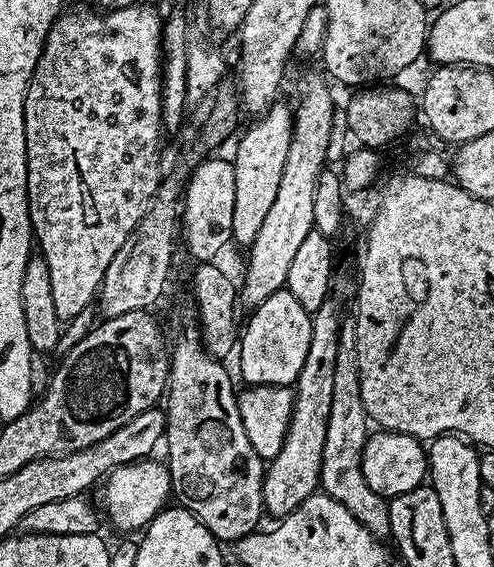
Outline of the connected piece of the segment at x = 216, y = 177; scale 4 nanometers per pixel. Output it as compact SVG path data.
M209 157L206 158L204 161L196 164L192 168L191 174L188 176L187 182L185 183L185 197L183 200L183 210L181 212L181 217L179 220L179 231L180 234L183 236L183 247L190 251L191 254L194 255L194 260L197 261L213 261L216 260L218 257L217 254L220 253L221 250L224 249L225 246L230 246L231 240L233 238L233 234L231 233L231 217L235 213L235 169L233 168L232 162L228 158L225 159L213 159L217 157Z

